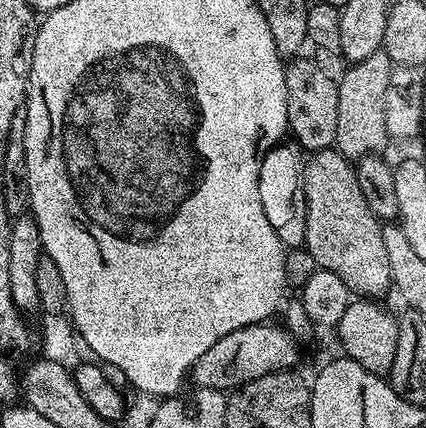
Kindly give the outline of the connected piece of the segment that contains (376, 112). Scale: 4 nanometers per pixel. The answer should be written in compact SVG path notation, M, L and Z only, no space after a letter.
M382 49L373 53L370 57L366 57L362 61L351 64L347 68L349 71L338 79L338 125L337 137L334 147L337 151L345 156L349 161L357 161L369 153L379 152L380 146L389 142L386 133L386 113L384 106L386 105L386 89L388 82L394 70L394 64L390 61L390 57Z

